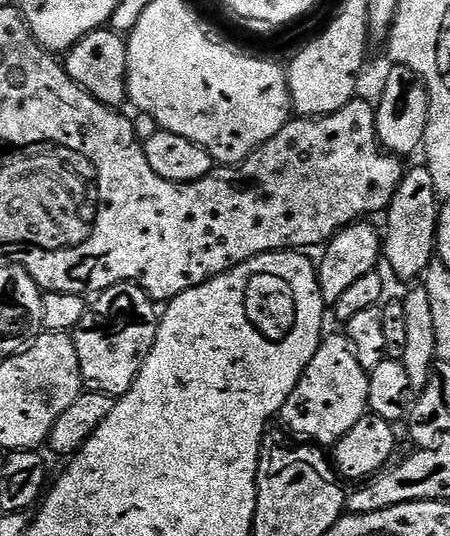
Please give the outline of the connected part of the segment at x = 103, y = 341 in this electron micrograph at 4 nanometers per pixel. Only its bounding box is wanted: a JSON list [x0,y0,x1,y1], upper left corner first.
[71,282,160,400]

